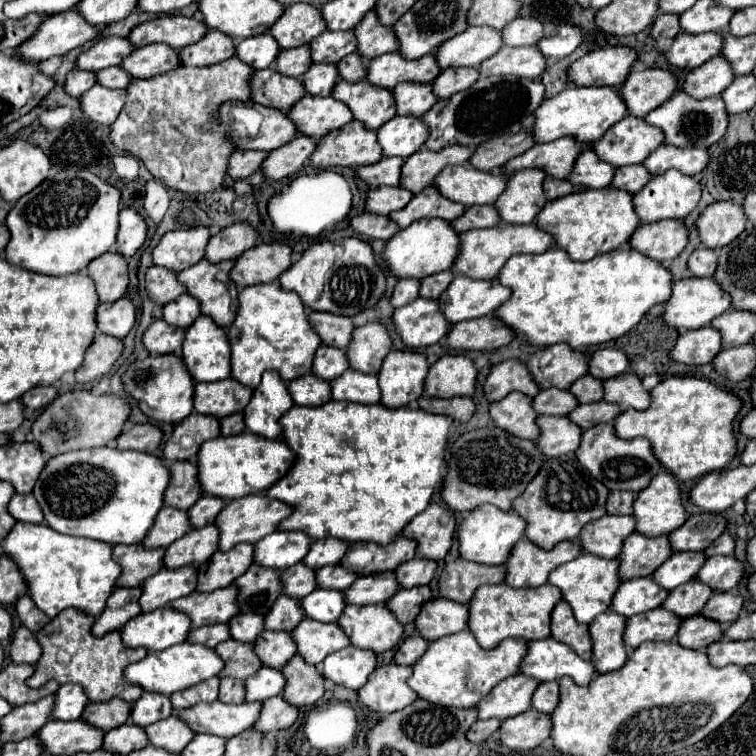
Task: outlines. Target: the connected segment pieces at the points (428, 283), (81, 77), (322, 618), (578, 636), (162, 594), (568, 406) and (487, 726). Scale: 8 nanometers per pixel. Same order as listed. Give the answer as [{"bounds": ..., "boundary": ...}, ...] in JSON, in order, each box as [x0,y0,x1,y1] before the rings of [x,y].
[{"bounds":[420,270,454,300],"boundary":[[[444,270],[444,272],[432,274],[424,280],[420,280],[420,296],[428,298],[428,300],[436,300],[448,288],[452,278],[454,278],[452,270]]]},{"bounds":[64,70,96,98],"boundary":[[[72,70],[66,76],[64,82],[64,92],[72,98],[80,98],[86,90],[90,90],[96,84],[96,74],[94,72],[84,72],[84,70]]]},{"bounds":[300,590,344,622],"boundary":[[[314,590],[300,600],[304,616],[318,622],[336,622],[344,610],[344,592],[338,590]]]},{"bounds":[552,600,592,660],"boundary":[[[560,600],[552,610],[552,638],[572,646],[572,650],[576,650],[576,654],[580,654],[584,660],[588,660],[592,654],[588,626],[576,622],[570,606],[564,600]]]},{"bounds":[140,566,196,612],"boundary":[[[186,566],[180,570],[160,570],[142,582],[140,608],[142,612],[152,612],[176,598],[182,598],[194,592],[194,588],[196,588],[194,566]]]},{"bounds":[532,388,578,416],"boundary":[[[548,388],[540,390],[532,398],[532,408],[536,414],[552,414],[552,416],[566,416],[578,406],[576,398],[568,390],[558,390],[558,388]]]},{"bounds":[468,718,502,744],"boundary":[[[490,718],[490,720],[476,720],[476,722],[472,724],[472,728],[468,730],[468,740],[480,744],[480,742],[484,742],[492,732],[496,732],[496,730],[500,728],[500,724],[502,724],[502,722],[496,720],[496,718]]]}]

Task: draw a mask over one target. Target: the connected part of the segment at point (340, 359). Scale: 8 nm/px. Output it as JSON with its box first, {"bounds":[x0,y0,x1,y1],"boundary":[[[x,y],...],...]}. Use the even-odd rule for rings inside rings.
{"bounds":[312,344,348,380],"boundary":[[[324,344],[316,350],[314,360],[312,360],[312,374],[316,374],[318,378],[324,378],[324,380],[334,380],[344,370],[348,370],[344,350],[338,350],[332,346],[324,348]]]}

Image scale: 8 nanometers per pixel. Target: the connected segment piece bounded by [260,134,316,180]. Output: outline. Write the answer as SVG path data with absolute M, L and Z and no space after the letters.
M296 136L292 142L268 152L266 160L262 162L260 170L270 180L282 180L284 176L290 176L304 168L304 162L312 154L316 142L306 136Z

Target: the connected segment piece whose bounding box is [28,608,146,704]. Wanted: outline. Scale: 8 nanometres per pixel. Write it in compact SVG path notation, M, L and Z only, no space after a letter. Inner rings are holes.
M68 608L54 620L50 620L44 628L40 628L36 632L36 640L42 648L42 656L36 662L34 676L30 676L28 682L32 682L34 688L42 686L48 680L56 680L58 684L80 684L90 702L108 702L112 698L122 698L134 704L140 698L142 688L126 684L122 680L122 670L128 664L142 660L146 656L146 650L142 648L132 650L122 646L120 632L110 632L102 638L96 638L90 634L92 624L94 624L92 616Z

